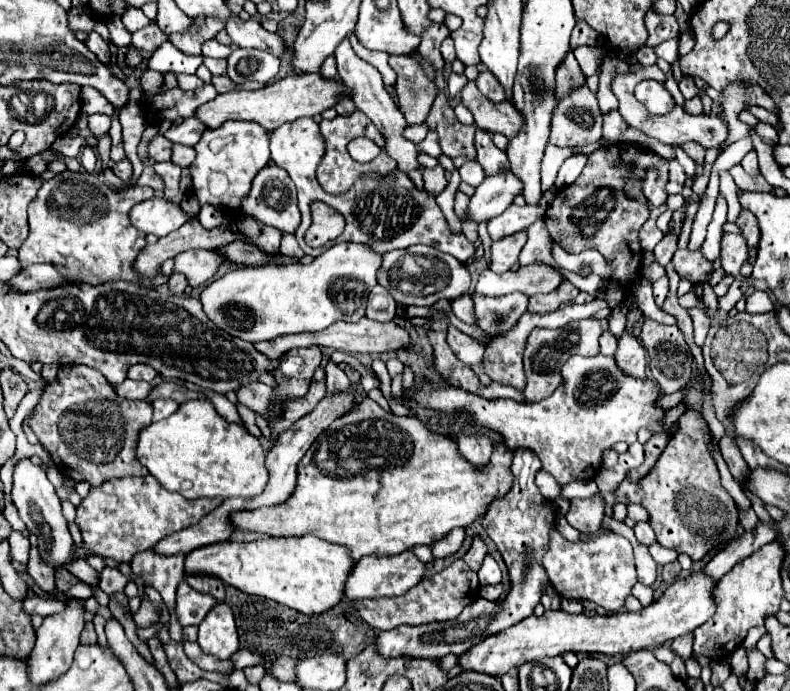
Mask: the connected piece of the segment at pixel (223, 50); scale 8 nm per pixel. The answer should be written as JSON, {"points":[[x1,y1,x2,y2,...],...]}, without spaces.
{"points":[[207,40,201,46,203,56,211,56,211,58,227,58,231,54,231,46,223,46,217,40]]}

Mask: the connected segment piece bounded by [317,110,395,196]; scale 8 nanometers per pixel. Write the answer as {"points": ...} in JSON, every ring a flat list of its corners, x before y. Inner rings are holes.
{"points":[[355,110,355,112,349,114,349,116,335,116,333,120,321,120,319,128,321,128,321,134,323,134,323,140,325,140,325,154,323,154,323,160,321,160,319,166,317,166,317,180,319,180,319,184,321,184,321,188,323,188,325,192,337,196,337,194,343,194,343,192,351,190,353,184,355,184,361,176,365,176,365,174,387,176,387,174,391,174,391,172,395,170,393,158,389,158,385,152,381,152,377,158,373,158,371,162,365,162,365,164,355,162,355,160,349,156,347,144,349,144,351,140,359,138,359,136,371,138,377,146,383,148,383,144,381,144,381,132,379,132,379,130,375,128,375,124,373,124,369,118,365,118,365,114,361,114,359,110]]}

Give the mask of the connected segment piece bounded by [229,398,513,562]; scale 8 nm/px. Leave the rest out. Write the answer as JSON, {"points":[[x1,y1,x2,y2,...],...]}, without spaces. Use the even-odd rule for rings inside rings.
{"points":[[365,398,363,402,359,402,359,406,357,406,353,412,341,416,341,418,335,420,327,430,323,430,321,438,317,438,317,442,313,442,313,446,307,450,307,454,301,458,301,462,299,462,299,466,297,466,297,486,295,486,295,492,287,498,287,502,277,504,277,506,271,506,271,508,259,508,259,510,237,510,237,512,233,512,233,514,229,516,229,522,231,522,233,530,263,532,263,534,269,534,269,536,305,536,305,534,311,534,311,536,317,536,317,538,321,538,321,540,327,540,327,542,333,542,333,544,339,544,339,546,349,548,351,558,353,558,355,562,357,562,357,558,367,556,367,554,399,554,399,552,409,550,409,548,415,546,415,544,425,544,425,546,429,546,433,540,445,536,447,532,451,532,451,530,457,528,457,526,461,526,461,528,469,526,477,516,481,516,481,514,489,508,489,504,491,504,493,498,497,498,497,496,509,492,511,480,513,480,513,478,511,478,511,472,509,472,511,456,513,456,513,454,511,454,509,450,505,450,503,444,499,444,499,446,493,450,493,456,491,456,489,466,487,466,483,472,479,472,479,470,475,470,475,468,459,454,457,444,455,444,453,438,449,438,449,436,445,436,445,434,441,434,441,432,435,432,435,430,423,426,421,420,417,420,417,418,411,418,411,416,395,416,395,414,391,414,391,412,385,412,377,402,373,402,371,398],[347,442,355,442,355,446,353,446,355,454,351,454,351,456,349,456,349,454,347,454,347,456,341,454,341,448,343,448,343,444,347,444]]}

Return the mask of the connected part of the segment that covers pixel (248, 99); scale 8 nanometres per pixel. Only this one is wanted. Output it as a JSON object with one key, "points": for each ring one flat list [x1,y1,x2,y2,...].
{"points":[[293,74,293,76,281,78,273,84,267,84,265,88,259,88,259,90,251,90,251,92,237,90,237,92,217,94,215,100,207,102,205,106,201,106,197,110,195,118,199,118,207,128,219,128,227,120,249,120,249,122,257,122,267,132,273,132,275,128,279,128,285,122,321,114,323,110,335,106,337,98,341,94,349,94,349,88,345,88,345,84,341,80,325,82,319,74]]}

